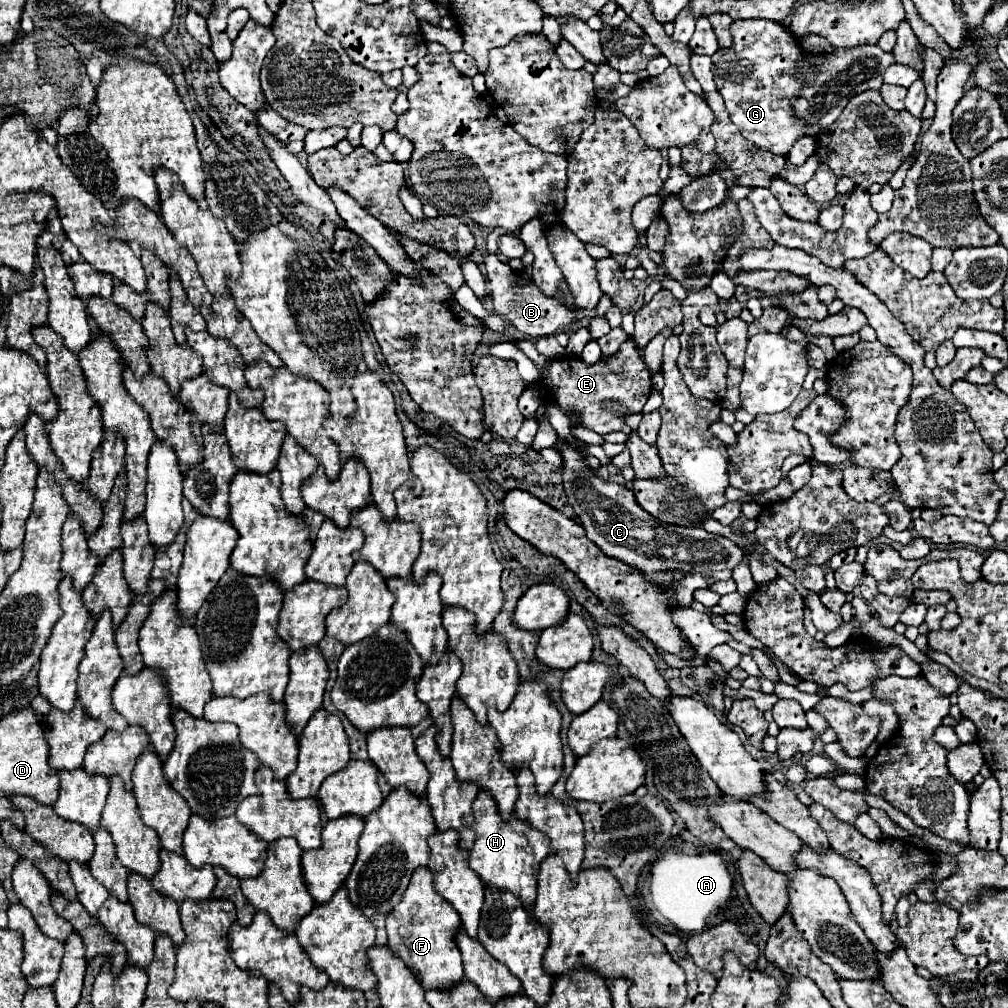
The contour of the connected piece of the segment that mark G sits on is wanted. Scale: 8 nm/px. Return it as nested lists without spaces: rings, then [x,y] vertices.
[[[733,20],[733,46],[719,48],[713,54],[713,76],[719,94],[725,100],[733,124],[758,148],[787,154],[791,146],[805,136],[805,120],[795,116],[791,100],[801,92],[805,80],[797,78],[797,62],[803,52],[797,40],[783,24],[769,20]]]

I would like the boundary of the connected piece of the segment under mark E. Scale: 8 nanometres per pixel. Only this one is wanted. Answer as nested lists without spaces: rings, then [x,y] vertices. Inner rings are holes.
[[[629,340],[621,344],[619,352],[607,358],[601,356],[595,364],[585,364],[581,358],[575,356],[561,356],[557,360],[551,360],[545,368],[537,366],[537,370],[539,382],[555,400],[553,404],[559,406],[571,422],[577,422],[581,428],[589,428],[601,436],[617,432],[625,426],[625,418],[605,408],[603,402],[611,400],[627,408],[627,412],[641,412],[651,392],[651,374],[641,362],[641,354],[637,354],[637,348]]]

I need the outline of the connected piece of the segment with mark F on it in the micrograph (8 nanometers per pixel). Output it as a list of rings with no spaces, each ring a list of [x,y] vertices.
[[[421,866],[421,870],[413,872],[403,900],[387,914],[387,946],[405,962],[405,966],[409,966],[423,990],[445,990],[463,982],[463,964],[455,942],[459,928],[461,922],[457,918],[457,910],[453,910],[453,906],[433,890],[429,870]]]

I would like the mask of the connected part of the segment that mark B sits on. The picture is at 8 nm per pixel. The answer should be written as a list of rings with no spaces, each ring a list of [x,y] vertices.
[[[485,254],[483,268],[487,272],[487,284],[491,290],[489,294],[491,294],[495,312],[505,316],[521,334],[531,336],[531,338],[549,336],[549,334],[555,334],[557,330],[561,330],[573,322],[575,310],[569,308],[565,304],[565,300],[543,294],[531,278],[527,278],[523,272],[513,272],[509,268],[509,264],[501,262],[495,254]]]

